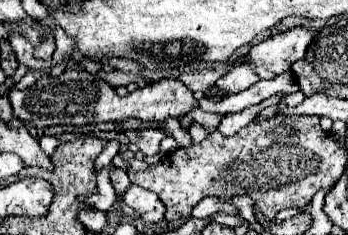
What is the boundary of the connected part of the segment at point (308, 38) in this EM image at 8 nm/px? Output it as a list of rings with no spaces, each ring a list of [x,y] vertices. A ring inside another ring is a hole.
[[[290,29],[254,45],[244,55],[244,65],[252,67],[260,79],[272,79],[290,69],[290,65],[304,57],[312,43],[314,31]]]

